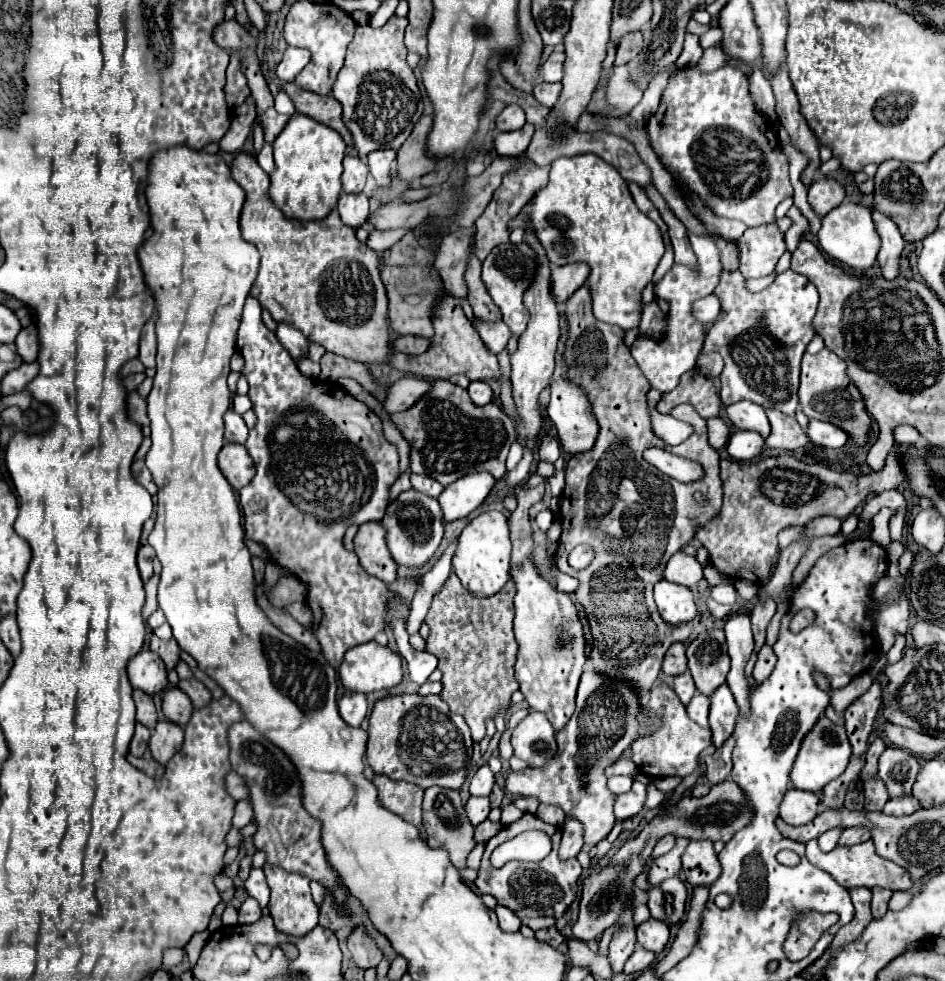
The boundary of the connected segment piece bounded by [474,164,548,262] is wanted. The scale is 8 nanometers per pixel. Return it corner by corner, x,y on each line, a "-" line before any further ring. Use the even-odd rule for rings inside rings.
524,164
522,168
518,168
516,172
510,172
504,176
500,188
494,192
494,198
490,200
490,204
486,206
486,210
482,212
482,216
474,222
476,224
476,238
474,238
474,252
478,254
478,260
482,262
490,250
502,242
508,242
510,230
508,230
508,222
524,208
526,202
530,202
530,198
540,192
544,186
548,184
548,168
538,168
534,164

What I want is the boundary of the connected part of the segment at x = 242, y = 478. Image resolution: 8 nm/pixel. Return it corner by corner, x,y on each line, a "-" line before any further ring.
226,442
218,454
218,468
236,490
254,478
254,462
244,444

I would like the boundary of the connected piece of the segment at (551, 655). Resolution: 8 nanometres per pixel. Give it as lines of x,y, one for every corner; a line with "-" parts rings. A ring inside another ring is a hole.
532,556
526,558
518,566
512,566
510,576
516,584
516,596
514,596
514,610
516,610
514,634
518,640
518,660
514,666
516,680
520,684
522,694
526,696
526,702
530,704
530,708
544,712
548,716
548,720
552,722
552,726
556,730
560,730
566,726
566,722
570,720
570,716
574,712
576,688
578,688
582,668
586,662
586,638
584,638
580,614
578,614
578,608
572,602
570,594
556,590
556,586
536,570

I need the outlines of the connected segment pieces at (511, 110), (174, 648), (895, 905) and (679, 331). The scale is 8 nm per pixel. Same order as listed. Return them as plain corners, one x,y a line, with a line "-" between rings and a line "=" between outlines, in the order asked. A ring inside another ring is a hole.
510,104
506,106
500,116
496,118
496,128
500,132
510,132
510,130
520,130
526,124
524,118
524,110
518,104
=
152,636
152,640
150,640
150,650
156,652
156,654
164,660
166,668
174,668
174,666
176,666
176,662
178,662
178,654
180,654
180,648
178,648
176,640
168,640
168,642
164,642
164,640
=
894,892
890,902
888,902
888,908
890,910
902,910
910,902
910,896
912,896
910,892
=
706,232
706,234
690,234
688,236
694,248
694,254
698,258
696,266
682,266
682,264
672,264
672,268
664,274
664,278
654,286
654,294
658,298
664,298
670,304
670,312
668,312
668,324
666,324
666,336
662,338
648,338
648,336
638,336
636,342
632,344
630,352
638,364
638,368
642,370
642,374
646,376
646,380
650,382
652,388
660,390
662,394
674,390
680,382
680,376
686,374
688,370
694,368
696,358
702,350
706,332
704,332
704,324
698,322
692,314
692,304
708,294
714,292
714,288
720,282
720,274
722,274
722,262
720,262
720,250
716,246
714,234

